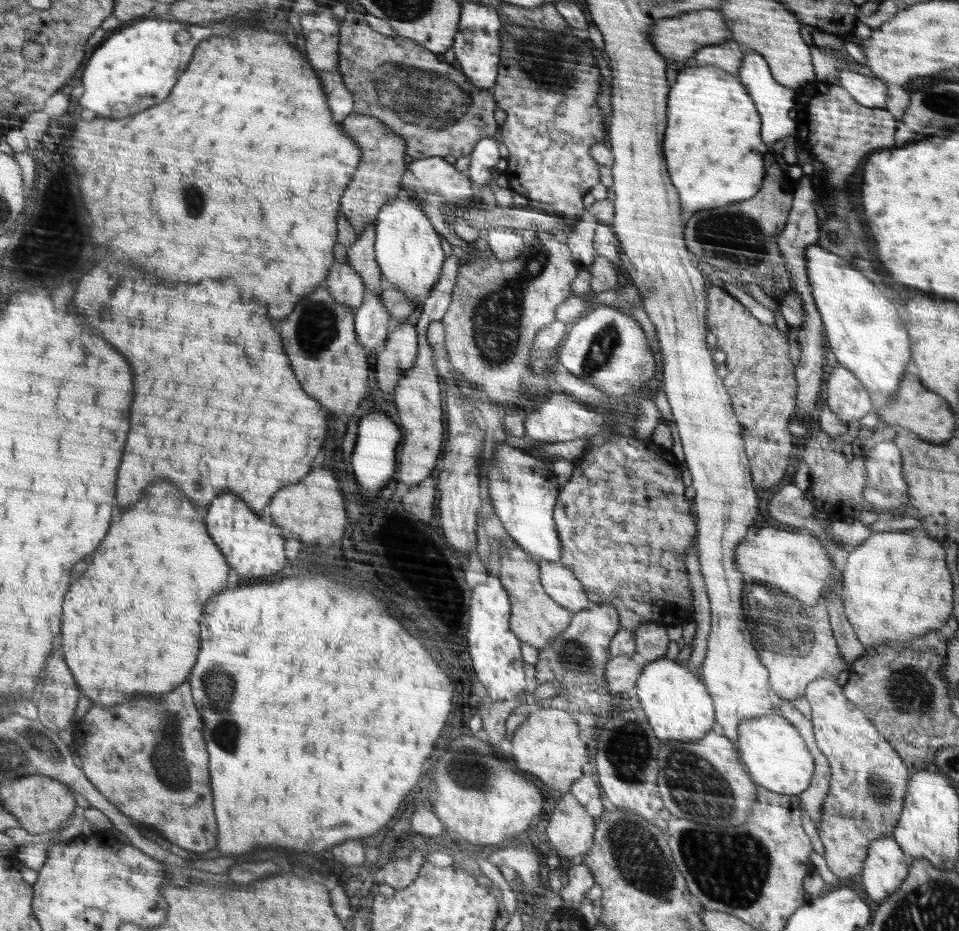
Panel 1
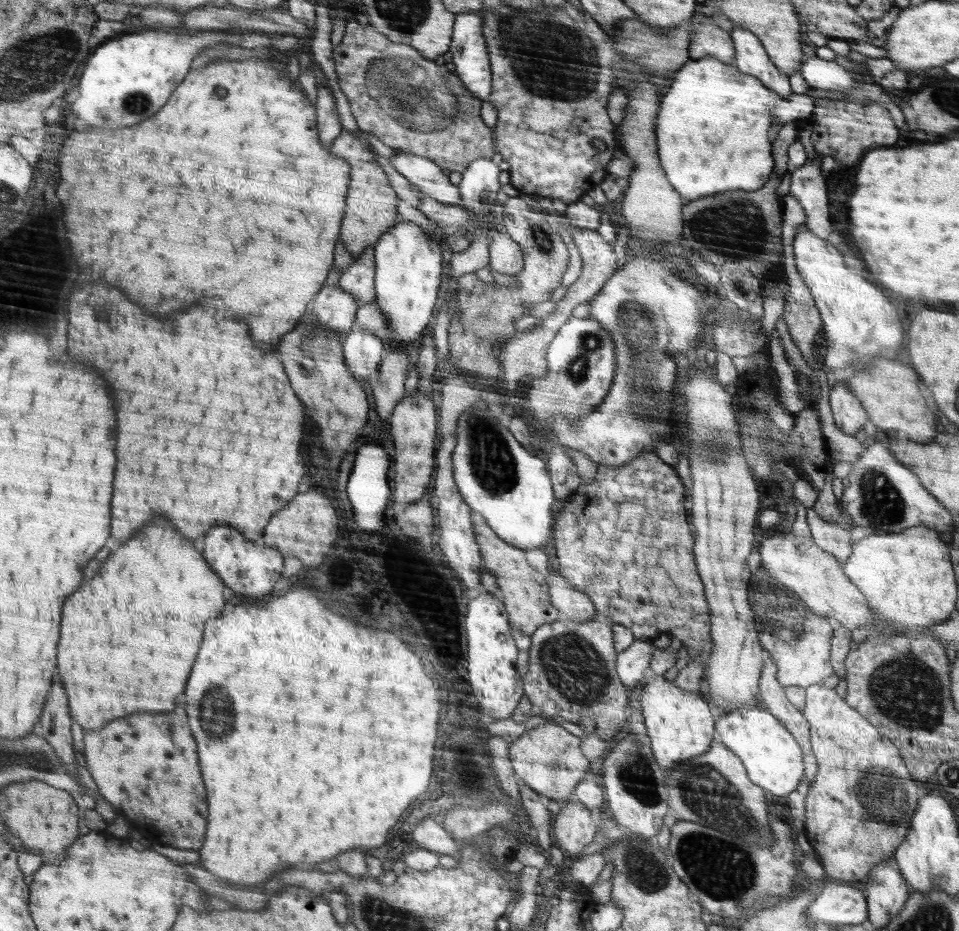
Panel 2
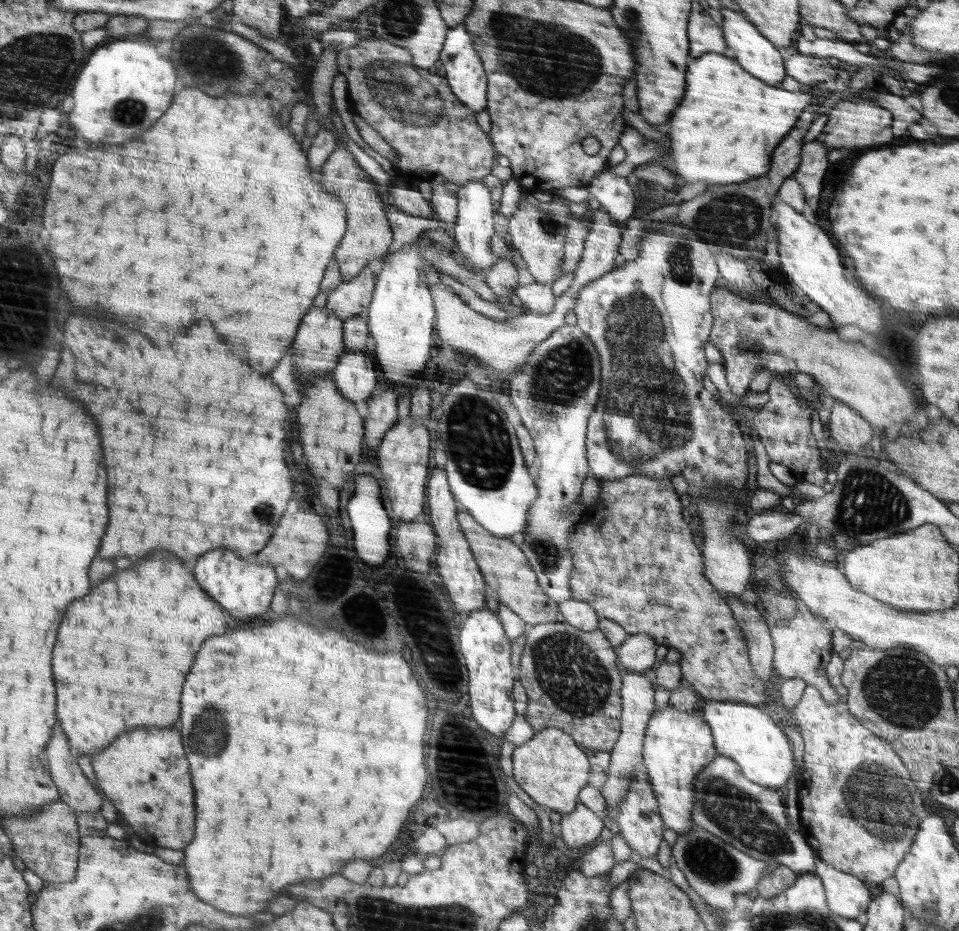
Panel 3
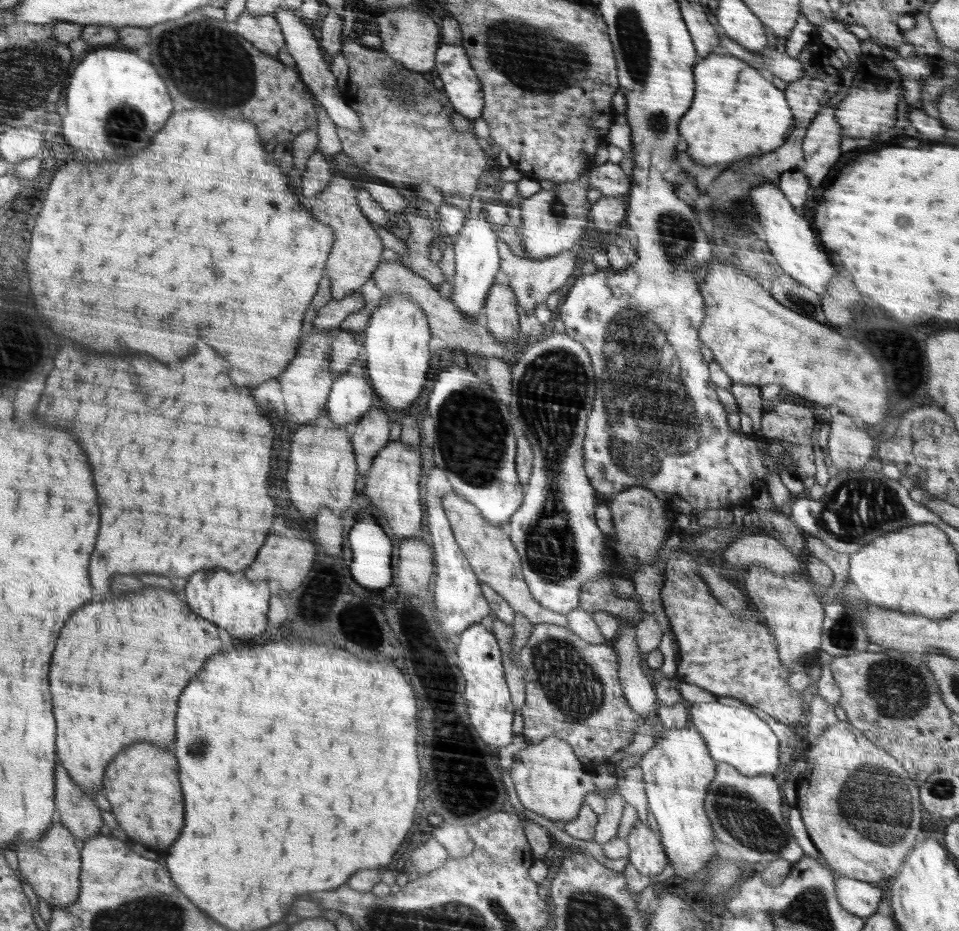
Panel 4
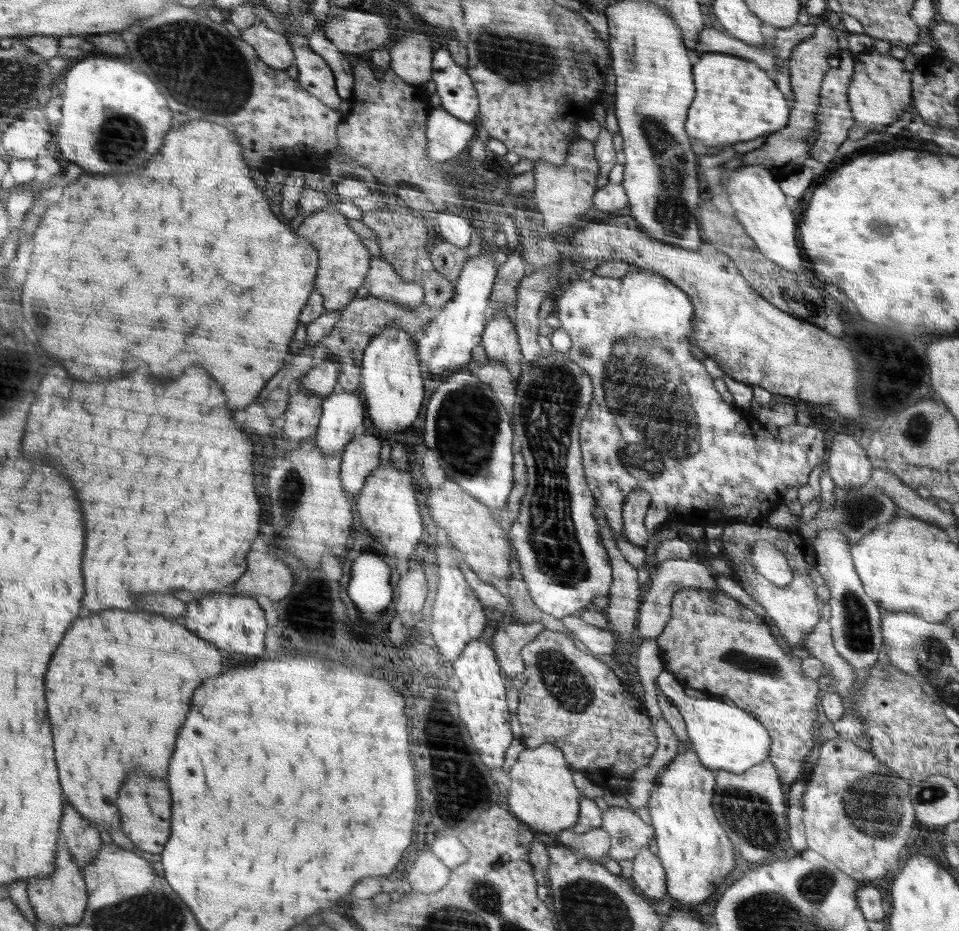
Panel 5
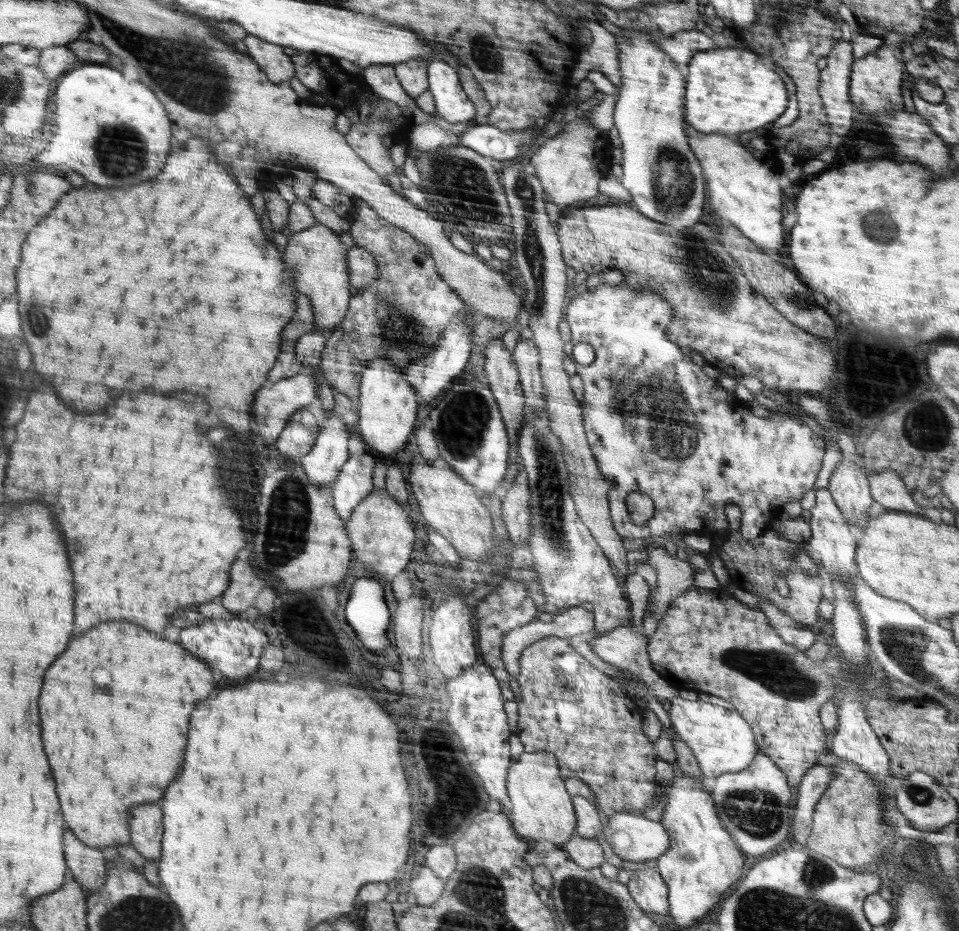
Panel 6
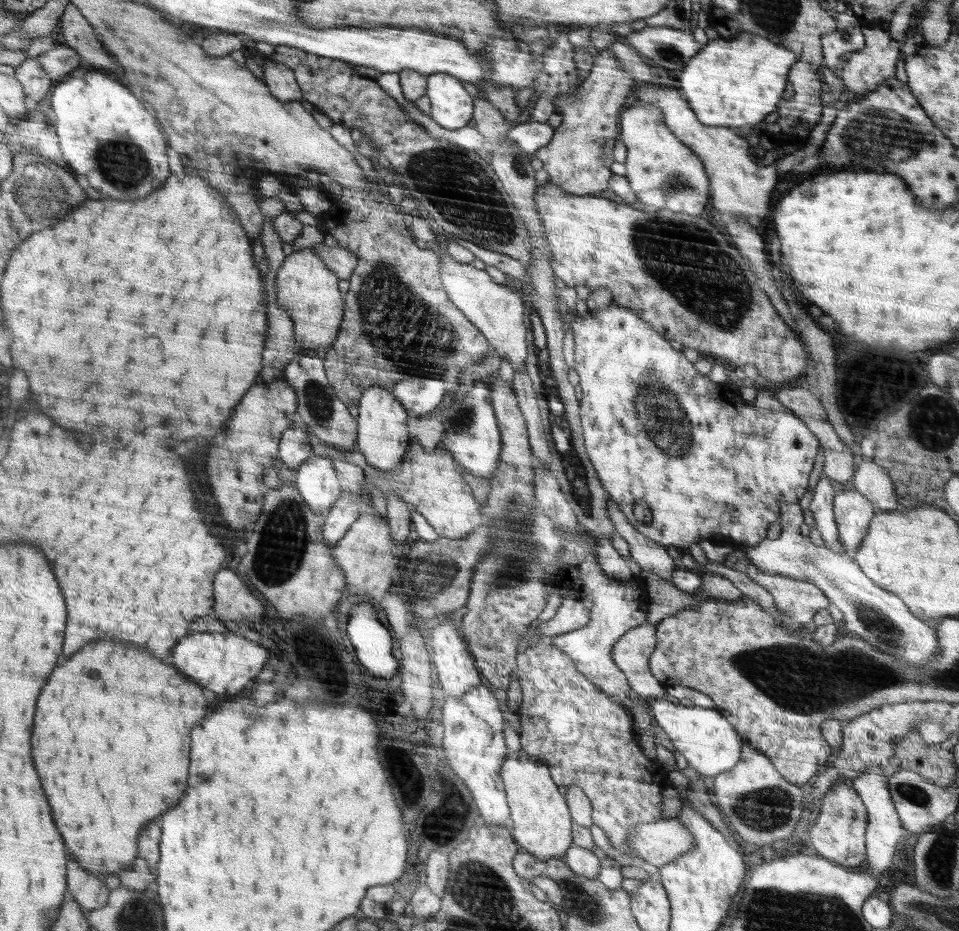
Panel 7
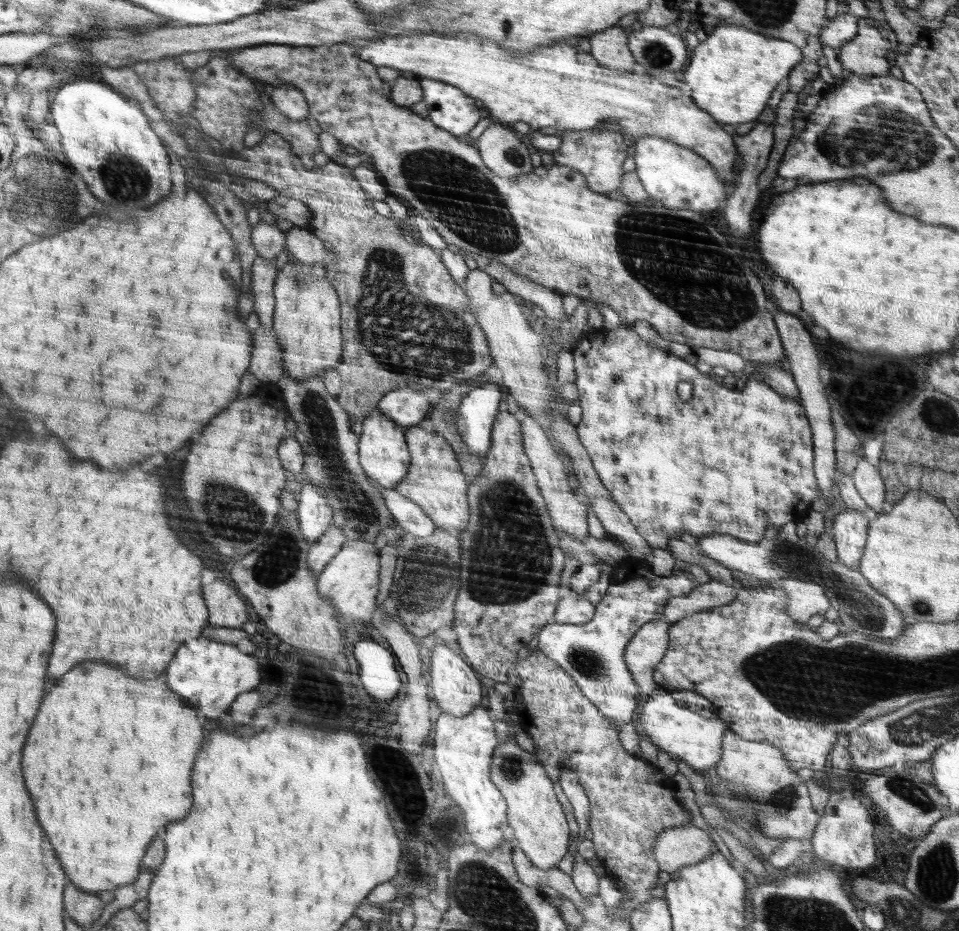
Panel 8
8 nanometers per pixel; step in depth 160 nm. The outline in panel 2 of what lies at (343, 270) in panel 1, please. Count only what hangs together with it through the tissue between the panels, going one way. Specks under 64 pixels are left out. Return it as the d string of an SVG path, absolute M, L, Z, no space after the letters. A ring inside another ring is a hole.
M327 284L316 294L308 306L308 312L312 313L326 333L340 334L343 342L354 325L358 308L354 295L346 293L337 284Z

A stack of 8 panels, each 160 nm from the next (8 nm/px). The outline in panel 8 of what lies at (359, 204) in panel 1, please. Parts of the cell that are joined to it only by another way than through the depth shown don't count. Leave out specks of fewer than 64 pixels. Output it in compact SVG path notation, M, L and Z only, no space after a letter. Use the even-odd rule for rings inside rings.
M299 260L287 262L277 274L273 286L275 299L273 328L278 335L278 343L284 359L284 375L295 380L322 376L326 369L332 369L339 364L344 353L344 336L341 334L341 300L338 299L337 291L334 290L330 280L325 277L319 280L310 277L311 269L312 265L304 264Z

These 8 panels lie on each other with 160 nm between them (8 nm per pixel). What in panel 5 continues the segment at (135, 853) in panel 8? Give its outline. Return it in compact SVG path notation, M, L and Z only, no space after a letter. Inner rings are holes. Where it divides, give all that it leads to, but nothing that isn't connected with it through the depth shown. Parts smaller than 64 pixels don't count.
M98 612L74 622L74 630L66 632L58 652L54 652L50 660L46 672L46 702L54 730L52 736L60 784L64 796L78 814L100 830L120 829L121 816L116 799L121 786L130 777L130 770L141 770L156 779L168 777L169 764L176 752L178 730L190 710L192 694L204 680L216 678L219 674L217 646L172 620L144 612Z

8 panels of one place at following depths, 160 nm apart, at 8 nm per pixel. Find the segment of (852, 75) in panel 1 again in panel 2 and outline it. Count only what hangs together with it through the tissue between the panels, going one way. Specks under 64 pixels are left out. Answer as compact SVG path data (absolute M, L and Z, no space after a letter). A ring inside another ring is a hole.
M818 56L808 57L799 68L799 73L812 89L849 91L859 83L836 61Z

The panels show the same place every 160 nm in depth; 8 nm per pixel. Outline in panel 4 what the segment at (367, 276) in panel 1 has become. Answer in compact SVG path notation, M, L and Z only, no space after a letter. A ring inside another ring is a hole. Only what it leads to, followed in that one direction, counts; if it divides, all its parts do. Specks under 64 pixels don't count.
M355 290L352 295L340 300L332 299L326 306L320 308L313 322L313 328L316 331L331 332L338 328L350 314L358 313L358 310L364 310L366 302L363 296L358 298L356 293L360 294L359 290Z

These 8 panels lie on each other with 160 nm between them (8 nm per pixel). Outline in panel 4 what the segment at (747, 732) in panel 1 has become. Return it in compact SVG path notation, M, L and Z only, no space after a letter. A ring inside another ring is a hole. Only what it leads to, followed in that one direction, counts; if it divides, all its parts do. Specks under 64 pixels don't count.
M732 697L717 698L714 702L689 702L689 722L705 739L714 761L727 762L742 775L754 777L764 773L774 777L781 756L778 738L764 720L750 712L749 704Z

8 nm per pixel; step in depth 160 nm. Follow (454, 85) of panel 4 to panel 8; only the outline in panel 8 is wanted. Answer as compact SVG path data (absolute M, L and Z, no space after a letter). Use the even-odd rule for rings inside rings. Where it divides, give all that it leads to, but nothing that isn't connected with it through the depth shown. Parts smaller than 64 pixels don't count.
M421 78L420 83L429 110L427 118L433 123L460 138L478 124L480 110L461 87L438 79Z

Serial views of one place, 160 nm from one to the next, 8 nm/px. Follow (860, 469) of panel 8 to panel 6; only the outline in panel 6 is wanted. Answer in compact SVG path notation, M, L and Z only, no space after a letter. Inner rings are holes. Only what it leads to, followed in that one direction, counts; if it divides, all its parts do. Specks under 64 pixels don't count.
M893 470L872 473L868 479L871 497L885 510L922 514L923 507L914 502L902 478Z

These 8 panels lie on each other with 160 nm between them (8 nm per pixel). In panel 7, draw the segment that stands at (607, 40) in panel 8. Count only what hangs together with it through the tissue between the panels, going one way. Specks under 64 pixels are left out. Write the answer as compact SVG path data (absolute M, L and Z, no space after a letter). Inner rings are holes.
M602 49L590 59L593 59L592 69L583 84L573 92L556 97L554 105L563 117L560 126L555 128L552 140L533 154L543 162L551 183L575 195L598 195L608 190L608 180L613 173L610 172L614 162L612 148L618 138L618 116L634 84L631 74L621 67L612 49Z

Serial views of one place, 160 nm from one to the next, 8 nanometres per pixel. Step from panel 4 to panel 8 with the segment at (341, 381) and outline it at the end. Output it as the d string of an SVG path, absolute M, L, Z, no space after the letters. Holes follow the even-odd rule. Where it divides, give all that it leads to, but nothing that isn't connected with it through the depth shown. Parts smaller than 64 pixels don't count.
M302 481L304 487L298 501L297 515L300 532L313 545L332 522L332 508L328 506L323 492L315 485Z

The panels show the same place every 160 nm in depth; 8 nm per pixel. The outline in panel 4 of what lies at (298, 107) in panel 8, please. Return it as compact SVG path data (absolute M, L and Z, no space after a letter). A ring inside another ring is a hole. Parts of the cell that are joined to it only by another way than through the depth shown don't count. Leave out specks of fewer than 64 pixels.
M244 10L235 23L237 33L264 54L278 58L286 50L285 38L274 14L254 16Z

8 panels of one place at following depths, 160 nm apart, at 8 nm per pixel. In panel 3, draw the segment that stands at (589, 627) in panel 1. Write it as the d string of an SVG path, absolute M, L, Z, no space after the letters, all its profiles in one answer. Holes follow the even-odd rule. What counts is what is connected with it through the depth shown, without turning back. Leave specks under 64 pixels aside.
M548 622L529 627L518 666L518 680L528 697L524 716L530 723L532 734L554 727L572 735L574 742L577 742L585 752L593 750L610 753L621 734L620 682L622 680L616 660L618 658L610 646L609 639L599 629L586 632L566 622Z

